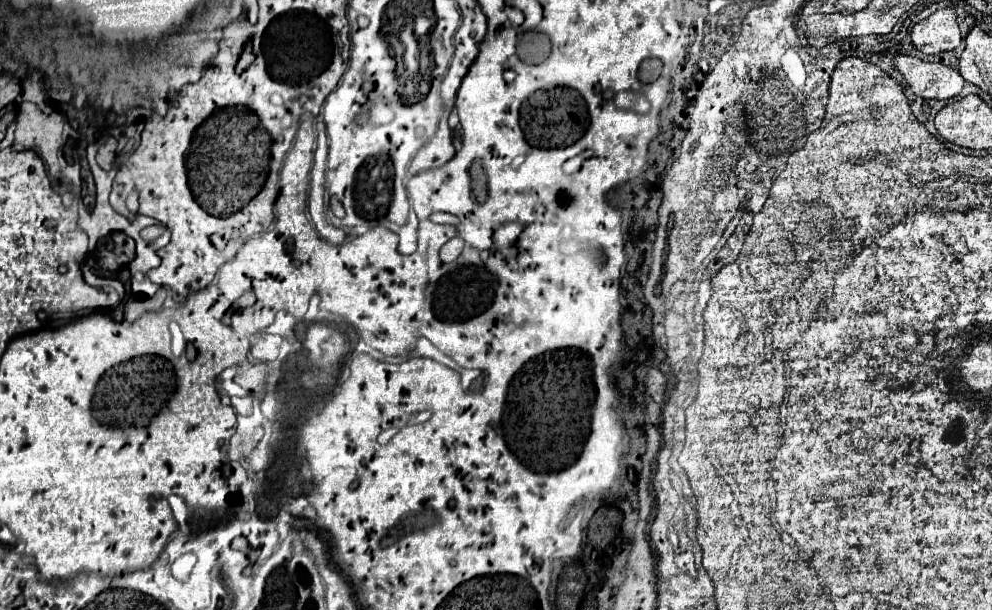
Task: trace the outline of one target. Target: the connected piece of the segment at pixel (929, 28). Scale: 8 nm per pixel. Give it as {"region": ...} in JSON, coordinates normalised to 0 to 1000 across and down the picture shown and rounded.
{"region":[[[947,15],[939,28],[926,34],[920,44],[918,61],[922,61],[922,77],[928,87],[941,90],[951,84],[961,84],[969,70],[969,51],[961,15]]]}

